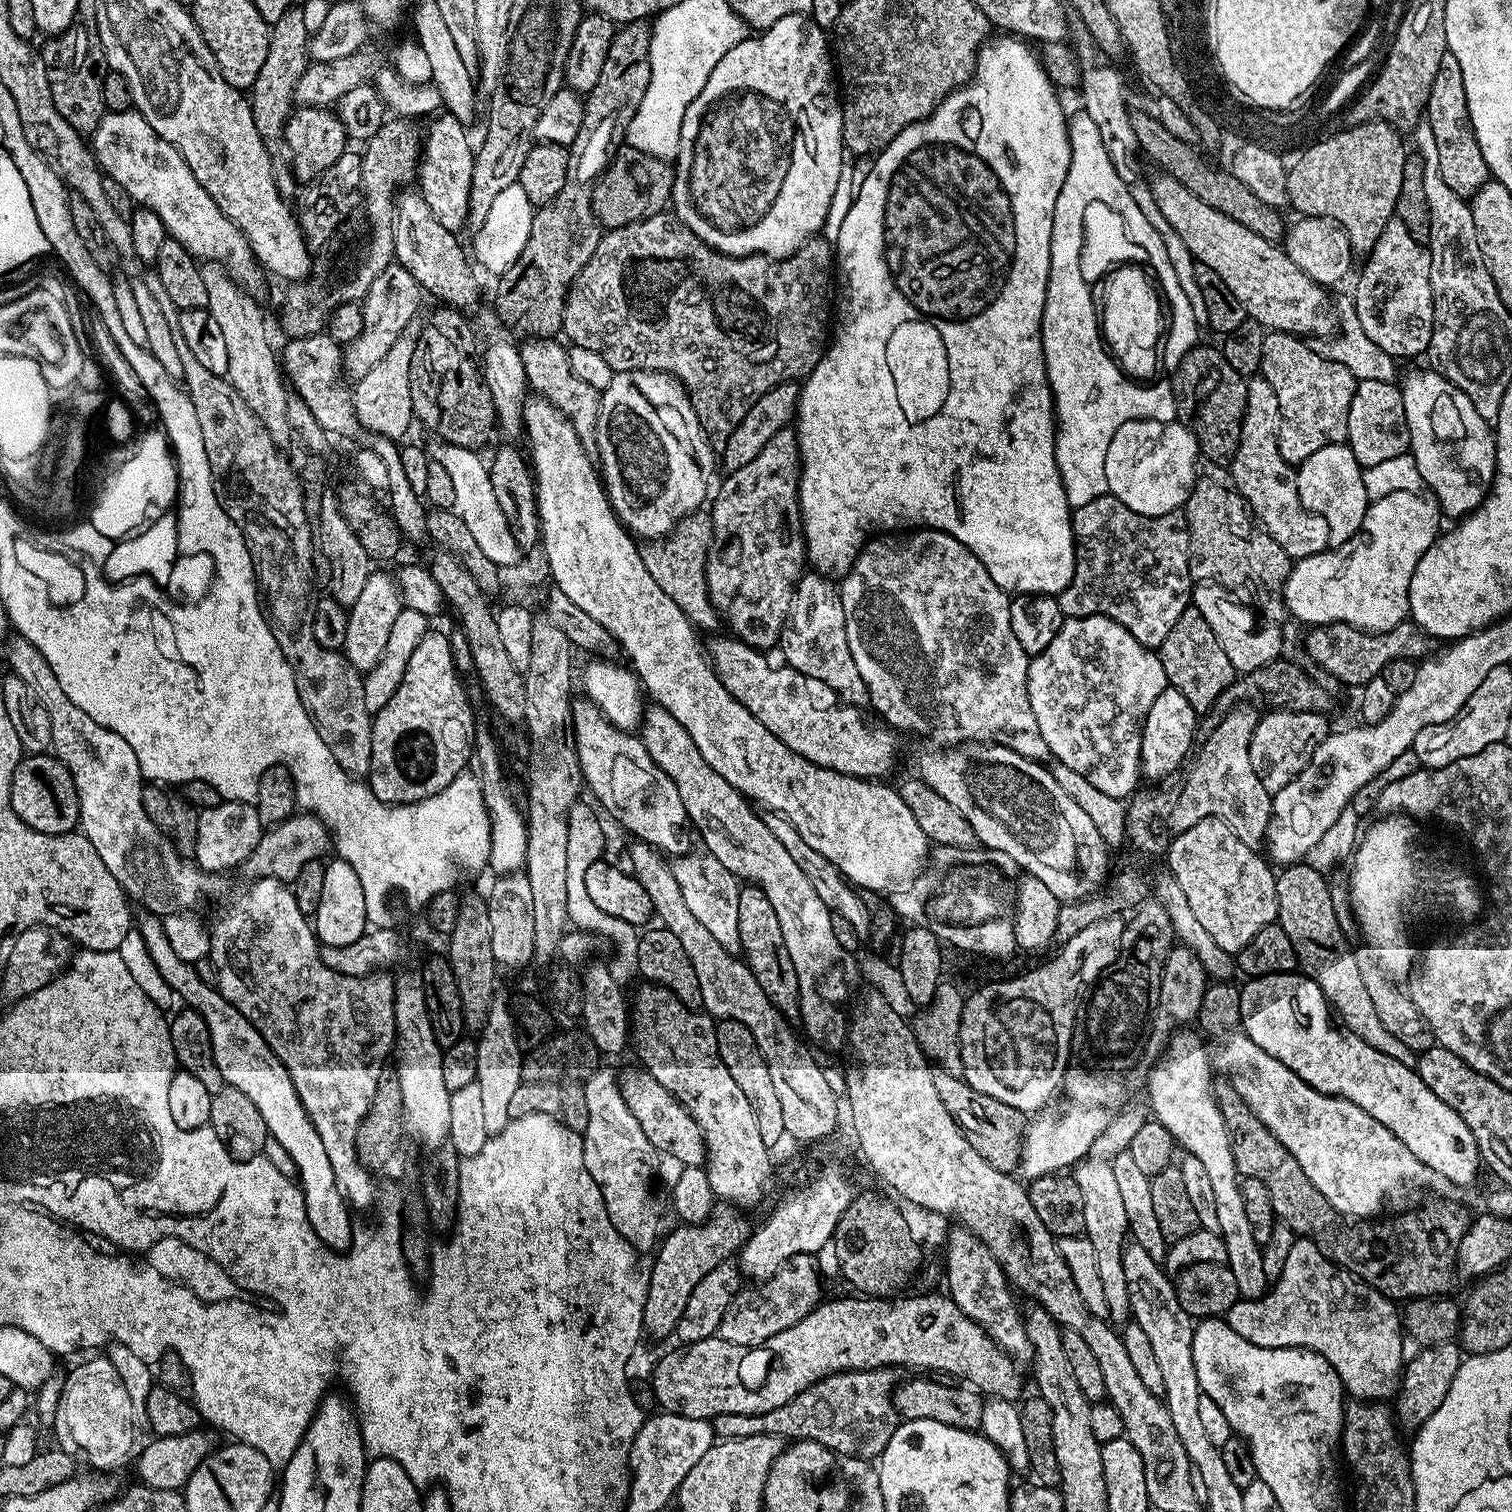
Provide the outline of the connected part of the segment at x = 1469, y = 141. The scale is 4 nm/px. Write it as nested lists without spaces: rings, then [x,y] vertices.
[[[1447,52],[1438,66],[1438,74],[1434,77],[1434,86],[1430,86],[1430,98],[1426,109],[1426,122],[1430,130],[1434,130],[1434,142],[1438,142],[1438,166],[1442,170],[1442,179],[1454,194],[1471,198],[1476,191],[1488,183],[1490,173],[1486,166],[1486,158],[1482,158],[1482,146],[1478,146],[1478,138],[1474,134],[1474,126],[1470,122],[1470,110],[1466,106],[1466,82],[1462,82],[1462,69],[1458,67],[1458,58]]]

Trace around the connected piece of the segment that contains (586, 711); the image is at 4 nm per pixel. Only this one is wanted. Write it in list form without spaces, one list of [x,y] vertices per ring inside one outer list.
[[[576,698],[571,701],[570,736],[574,741],[577,760],[580,763],[583,783],[587,791],[589,788],[596,795],[595,803],[601,809],[604,807],[626,831],[633,832],[637,841],[651,844],[653,848],[664,854],[683,853],[684,843],[688,840],[687,832],[688,830],[690,832],[690,823],[674,782],[655,764],[639,735],[629,734],[627,731],[616,728],[600,712],[600,708],[594,701],[589,698],[581,699]]]

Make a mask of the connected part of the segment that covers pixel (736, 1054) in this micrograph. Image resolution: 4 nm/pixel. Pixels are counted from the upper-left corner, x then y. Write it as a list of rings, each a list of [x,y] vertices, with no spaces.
[[[720,1020],[716,1026],[718,1054],[722,1062],[726,1062],[726,1070],[730,1070],[730,1078],[738,1082],[738,1090],[746,1094],[750,1102],[750,1110],[754,1110],[754,1118],[758,1118],[758,1130],[762,1133],[762,1142],[772,1145],[784,1133],[782,1126],[782,1105],[774,1091],[774,1082],[770,1082],[770,1070],[758,1050],[758,1042],[754,1042],[754,1034],[742,1022],[737,1020]]]

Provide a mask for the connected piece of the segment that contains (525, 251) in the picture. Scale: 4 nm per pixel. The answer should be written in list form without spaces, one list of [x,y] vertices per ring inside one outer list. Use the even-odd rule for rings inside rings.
[[[634,21],[619,29],[610,42],[610,50],[606,54],[606,62],[602,66],[602,74],[598,74],[598,82],[594,82],[594,90],[586,94],[584,100],[584,117],[578,130],[578,138],[568,148],[568,165],[566,166],[566,182],[562,190],[550,198],[550,202],[539,205],[533,211],[530,238],[526,246],[522,246],[522,254],[505,272],[499,273],[496,284],[496,305],[494,311],[501,325],[507,326],[513,332],[521,332],[524,338],[552,338],[564,326],[564,299],[568,290],[576,283],[576,275],[590,262],[594,250],[598,250],[598,242],[602,235],[600,224],[594,214],[592,205],[592,188],[601,172],[608,166],[610,149],[613,147],[612,135],[622,122],[634,118],[638,106],[642,102],[642,94],[646,94],[646,86],[650,84],[650,38],[651,27],[645,21]]]

